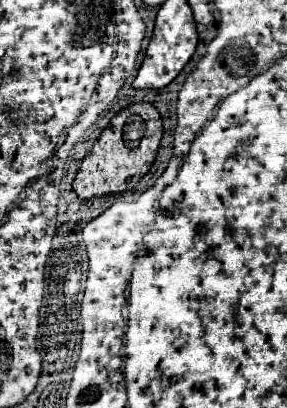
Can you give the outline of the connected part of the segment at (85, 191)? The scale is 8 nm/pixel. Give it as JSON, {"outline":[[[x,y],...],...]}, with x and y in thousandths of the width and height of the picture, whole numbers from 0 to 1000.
{"outline":[[[463,252],[436,262],[359,316],[310,380],[282,395],[282,409],[254,444],[254,463],[275,488],[317,488],[463,463],[463,453],[526,414],[561,350],[561,331],[561,282],[526,252]]]}

